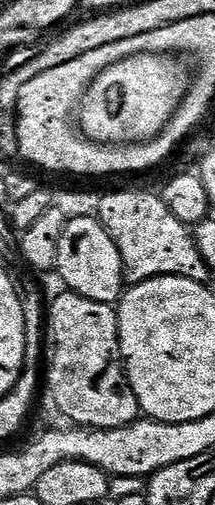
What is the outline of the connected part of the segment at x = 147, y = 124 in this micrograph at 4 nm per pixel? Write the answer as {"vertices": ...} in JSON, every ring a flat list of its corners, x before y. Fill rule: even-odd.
{"vertices":[[132,55,99,73,79,104,82,136,110,145,154,139,173,120,189,89,191,79,181,62,171,55]]}

